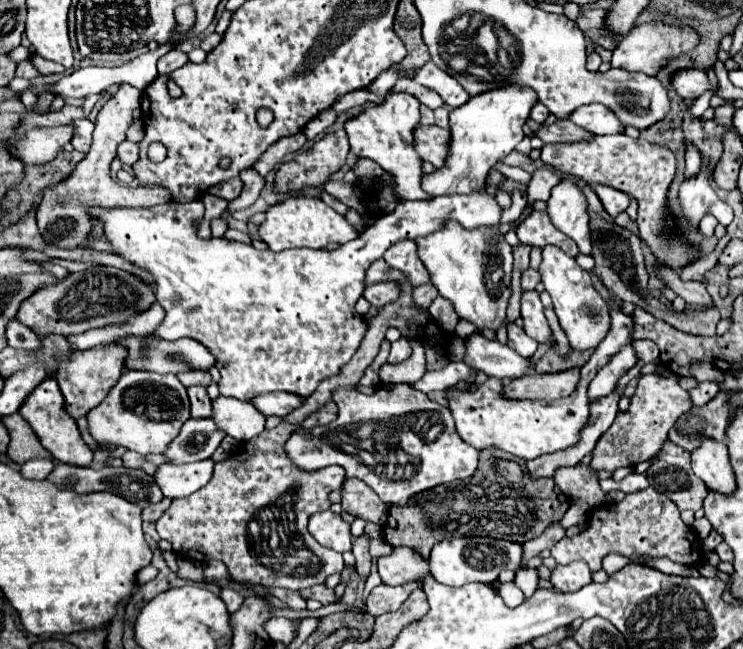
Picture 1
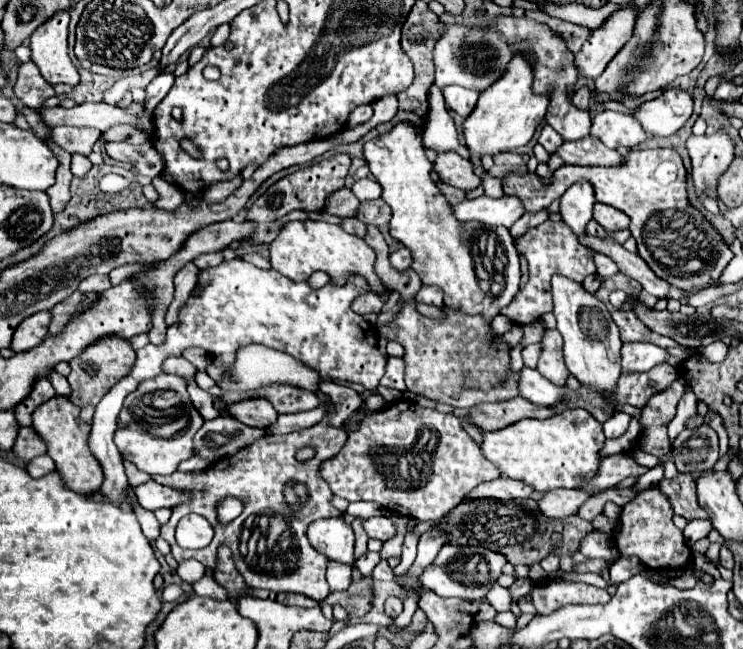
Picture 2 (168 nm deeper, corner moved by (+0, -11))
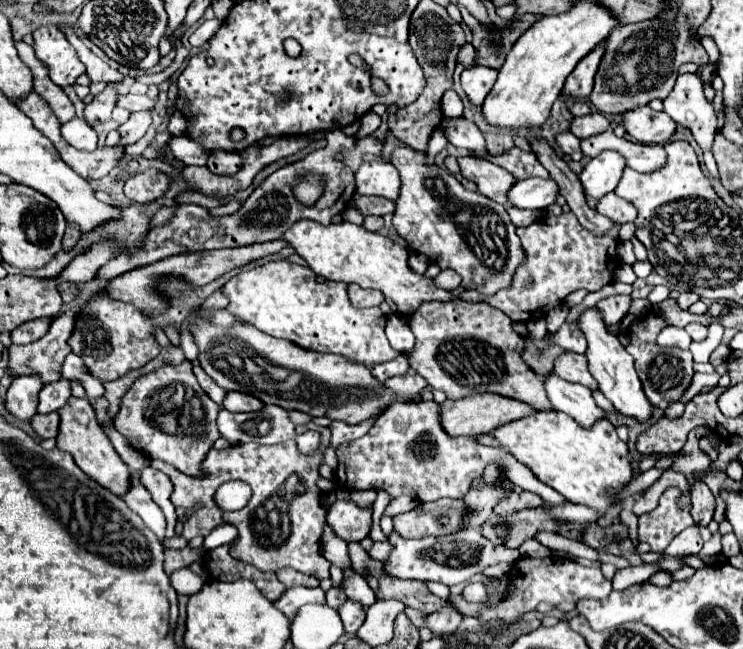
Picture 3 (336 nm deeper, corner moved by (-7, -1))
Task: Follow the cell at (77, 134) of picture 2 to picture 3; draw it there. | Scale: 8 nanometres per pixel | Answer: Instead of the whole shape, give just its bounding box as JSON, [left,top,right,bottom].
[84,89,116,127]

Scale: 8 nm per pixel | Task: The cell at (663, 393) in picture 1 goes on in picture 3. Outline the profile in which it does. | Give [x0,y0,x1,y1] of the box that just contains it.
[680,363,726,403]

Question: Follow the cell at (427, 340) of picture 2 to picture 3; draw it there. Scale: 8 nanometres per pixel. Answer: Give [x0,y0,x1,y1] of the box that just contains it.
[408,291,552,411]

